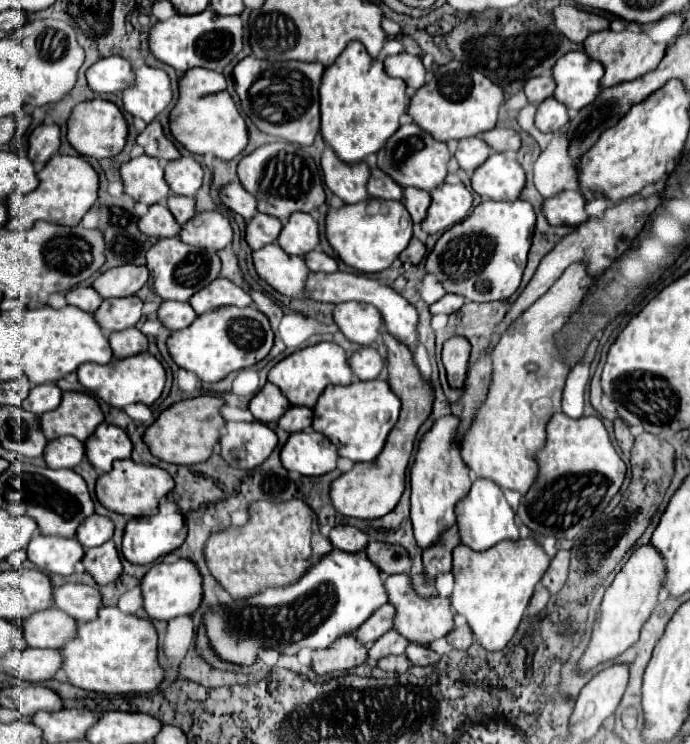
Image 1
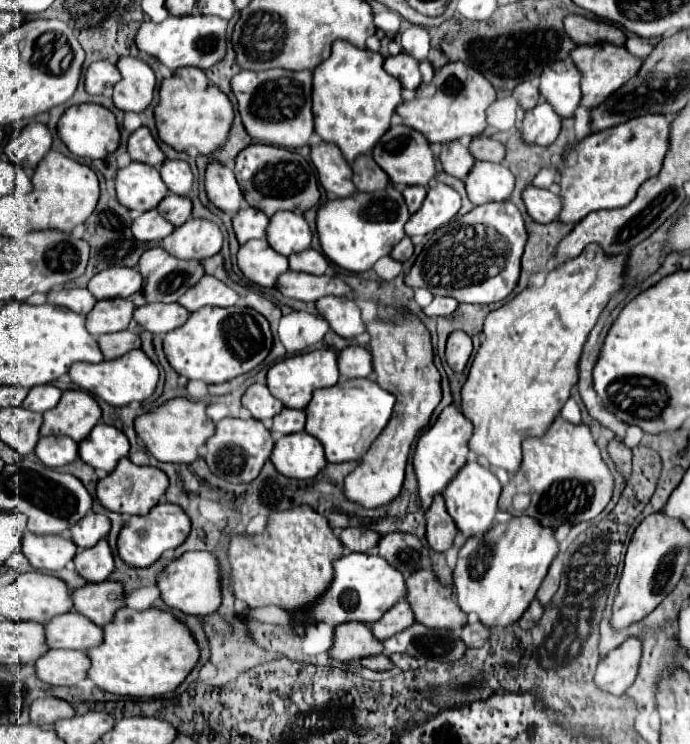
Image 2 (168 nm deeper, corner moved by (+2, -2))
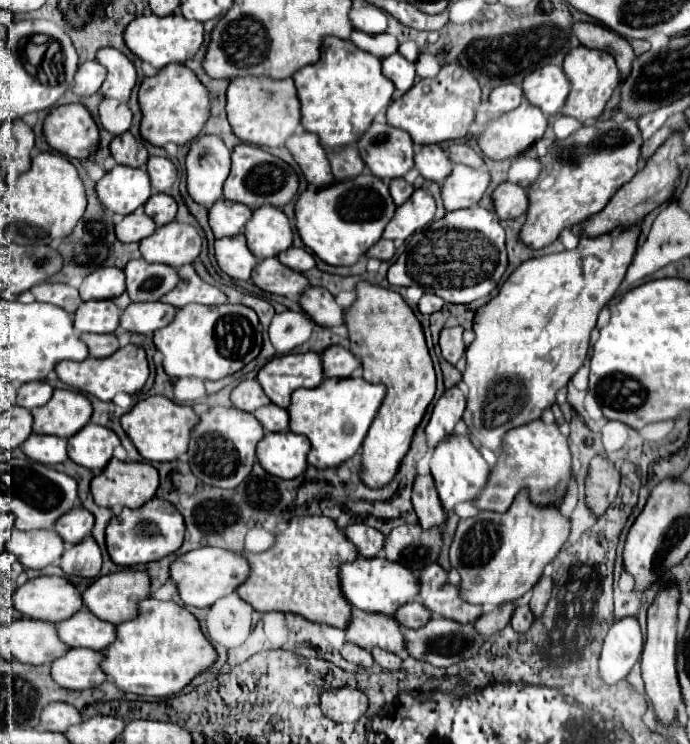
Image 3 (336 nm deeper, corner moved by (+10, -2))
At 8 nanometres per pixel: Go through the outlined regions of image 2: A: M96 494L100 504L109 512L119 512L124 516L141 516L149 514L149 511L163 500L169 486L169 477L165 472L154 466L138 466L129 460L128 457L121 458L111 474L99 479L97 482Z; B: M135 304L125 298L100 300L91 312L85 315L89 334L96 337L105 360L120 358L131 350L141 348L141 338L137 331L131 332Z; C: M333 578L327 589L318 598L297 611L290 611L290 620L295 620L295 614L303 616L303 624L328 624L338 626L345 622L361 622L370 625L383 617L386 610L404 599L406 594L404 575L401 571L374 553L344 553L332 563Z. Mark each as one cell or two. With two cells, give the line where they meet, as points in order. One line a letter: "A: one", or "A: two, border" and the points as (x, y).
A: one
B: two, border (130, 328), (103, 333), (96, 337)
C: one

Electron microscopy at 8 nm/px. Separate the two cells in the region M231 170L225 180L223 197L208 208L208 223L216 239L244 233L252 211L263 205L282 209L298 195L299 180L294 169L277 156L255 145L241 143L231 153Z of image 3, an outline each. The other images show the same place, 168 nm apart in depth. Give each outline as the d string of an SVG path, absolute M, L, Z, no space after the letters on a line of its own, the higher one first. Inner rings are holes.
M241 143L231 153L231 170L224 184L224 199L248 206L250 210L270 205L282 209L298 195L299 180L294 169L277 156L255 145Z
M224 197L208 208L208 223L216 239L244 233L245 224L252 218L252 210Z

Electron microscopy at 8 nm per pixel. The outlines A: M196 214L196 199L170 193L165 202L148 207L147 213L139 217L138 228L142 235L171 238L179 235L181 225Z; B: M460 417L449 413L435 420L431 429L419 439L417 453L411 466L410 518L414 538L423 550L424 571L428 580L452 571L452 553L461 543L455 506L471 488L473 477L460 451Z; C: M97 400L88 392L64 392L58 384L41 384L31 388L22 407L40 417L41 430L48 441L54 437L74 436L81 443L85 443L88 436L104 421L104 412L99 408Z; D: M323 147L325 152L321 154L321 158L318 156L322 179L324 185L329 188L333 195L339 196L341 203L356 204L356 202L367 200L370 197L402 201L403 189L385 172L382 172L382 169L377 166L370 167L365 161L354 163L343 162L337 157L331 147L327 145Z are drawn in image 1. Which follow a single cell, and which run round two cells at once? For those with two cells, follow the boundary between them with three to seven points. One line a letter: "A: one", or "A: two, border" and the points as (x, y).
A: two, border (165, 202), (166, 208), (180, 225)
B: two, border (455, 525), (452, 524), (447, 527), (434, 543), (423, 549)
C: two, border (63, 391), (60, 402), (53, 409), (45, 411), (39, 416)
D: two, border (370, 167), (365, 185), (366, 192), (370, 196)

